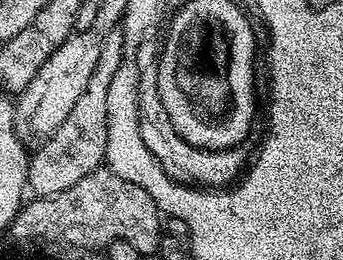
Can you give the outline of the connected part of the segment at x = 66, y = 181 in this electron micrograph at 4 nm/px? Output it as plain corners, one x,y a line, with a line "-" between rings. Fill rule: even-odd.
113,31
102,46
101,57
93,69
88,87
77,103
73,105
69,115
65,117
57,130
34,148
27,165
27,185
36,196
56,195
81,181
81,177
89,177
89,173
100,170
107,157
107,144
103,141
103,119
107,116
105,97
109,93
113,75
122,65
123,32

